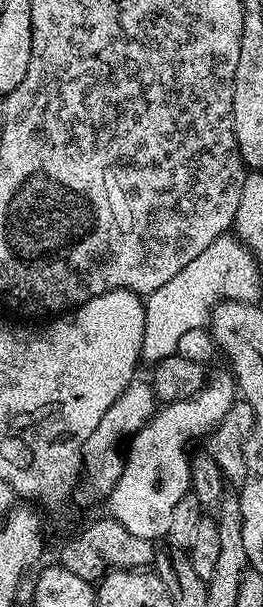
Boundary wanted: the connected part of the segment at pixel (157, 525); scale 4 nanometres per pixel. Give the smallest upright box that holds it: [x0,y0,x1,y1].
[107,373,238,540]

